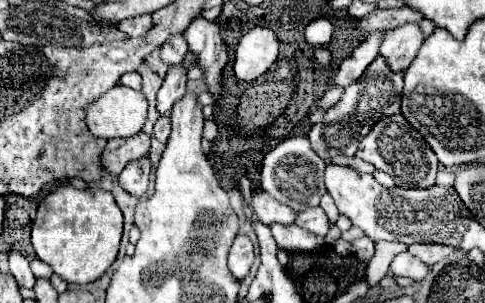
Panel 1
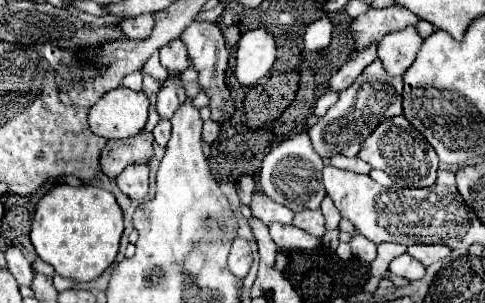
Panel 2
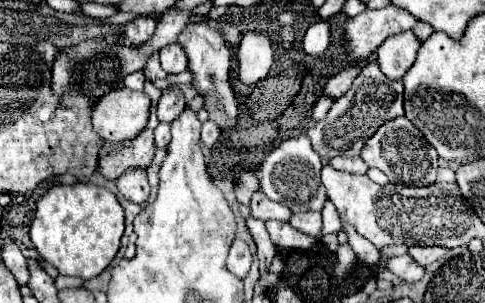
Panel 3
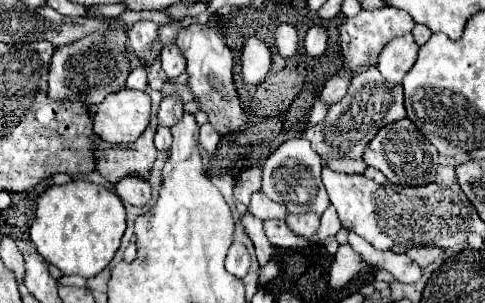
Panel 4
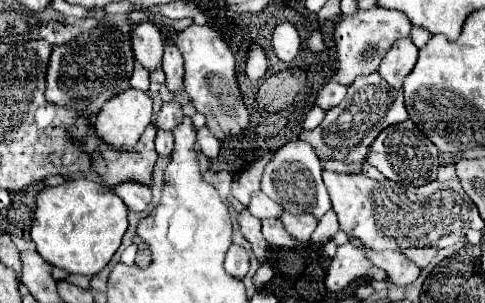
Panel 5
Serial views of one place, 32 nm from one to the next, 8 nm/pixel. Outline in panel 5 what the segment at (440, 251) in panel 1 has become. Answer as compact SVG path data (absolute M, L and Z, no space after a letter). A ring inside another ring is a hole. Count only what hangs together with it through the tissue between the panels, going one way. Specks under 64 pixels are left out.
M408 248L408 250L404 250L404 254L414 262L414 264L418 264L420 268L424 268L424 266L428 266L430 262L432 262L432 258L436 256L436 248Z

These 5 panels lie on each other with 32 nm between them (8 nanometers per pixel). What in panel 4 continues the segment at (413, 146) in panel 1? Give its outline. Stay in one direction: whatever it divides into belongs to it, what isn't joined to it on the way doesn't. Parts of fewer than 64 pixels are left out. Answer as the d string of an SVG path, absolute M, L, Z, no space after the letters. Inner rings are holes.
M408 118L396 120L396 124L386 124L384 128L380 128L378 134L368 142L368 148L364 150L362 160L368 166L378 168L390 182L402 184L402 186L432 184L438 168L436 148L424 138L424 134ZM412 144L420 144L420 146L412 146Z

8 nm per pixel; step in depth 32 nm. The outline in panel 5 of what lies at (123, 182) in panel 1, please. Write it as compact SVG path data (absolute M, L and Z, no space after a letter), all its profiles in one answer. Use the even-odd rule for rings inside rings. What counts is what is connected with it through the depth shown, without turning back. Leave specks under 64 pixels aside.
M132 180L124 182L124 184L118 184L114 188L114 192L124 200L124 204L130 210L136 210L136 212L144 210L150 204L150 200L152 200L150 186L146 186L146 184L132 184Z

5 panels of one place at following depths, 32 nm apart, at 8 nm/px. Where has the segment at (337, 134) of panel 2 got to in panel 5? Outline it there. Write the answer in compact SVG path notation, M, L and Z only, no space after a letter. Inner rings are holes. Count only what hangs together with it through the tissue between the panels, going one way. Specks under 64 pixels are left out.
M378 72L360 76L348 88L348 98L326 112L326 120L310 132L304 132L300 138L310 142L320 160L342 160L342 162L362 162L368 146L374 138L390 124L404 122L408 112L404 108L402 88L388 88L384 78Z

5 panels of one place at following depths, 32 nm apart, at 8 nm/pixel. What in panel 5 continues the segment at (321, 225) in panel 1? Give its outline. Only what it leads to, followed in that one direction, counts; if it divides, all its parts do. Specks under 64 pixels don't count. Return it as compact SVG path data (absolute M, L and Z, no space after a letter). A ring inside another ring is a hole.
M284 212L282 218L280 218L286 226L286 230L298 238L300 242L308 242L312 232L316 230L318 226L318 220L314 216L308 216L308 214L290 214L290 212Z

